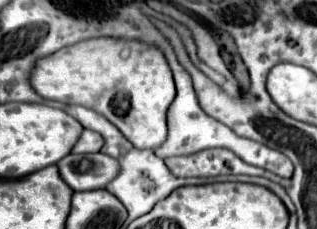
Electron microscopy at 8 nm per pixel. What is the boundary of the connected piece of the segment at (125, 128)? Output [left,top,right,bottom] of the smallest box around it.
[29,38,175,150]

